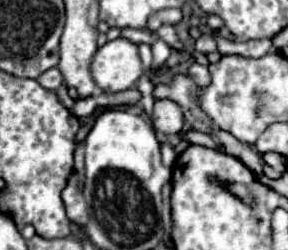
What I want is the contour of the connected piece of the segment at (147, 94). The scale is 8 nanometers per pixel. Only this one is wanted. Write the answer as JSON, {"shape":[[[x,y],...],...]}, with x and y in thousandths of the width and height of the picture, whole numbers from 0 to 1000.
{"shape":[[[493,300],[486,316],[479,316],[479,332],[472,332],[472,356],[493,372],[493,388],[500,388],[500,420],[507,412],[528,412],[528,356],[535,356],[535,332],[521,324],[521,308],[507,308],[507,300]]]}

